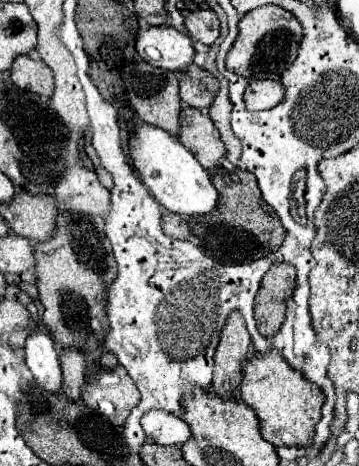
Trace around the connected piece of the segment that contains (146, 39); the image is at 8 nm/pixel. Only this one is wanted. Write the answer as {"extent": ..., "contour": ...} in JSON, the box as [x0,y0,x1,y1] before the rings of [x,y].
{"extent":[136,26,194,70],"contour":[[[140,26],[136,34],[136,52],[152,66],[164,70],[184,70],[194,62],[192,40],[172,26]]]}

